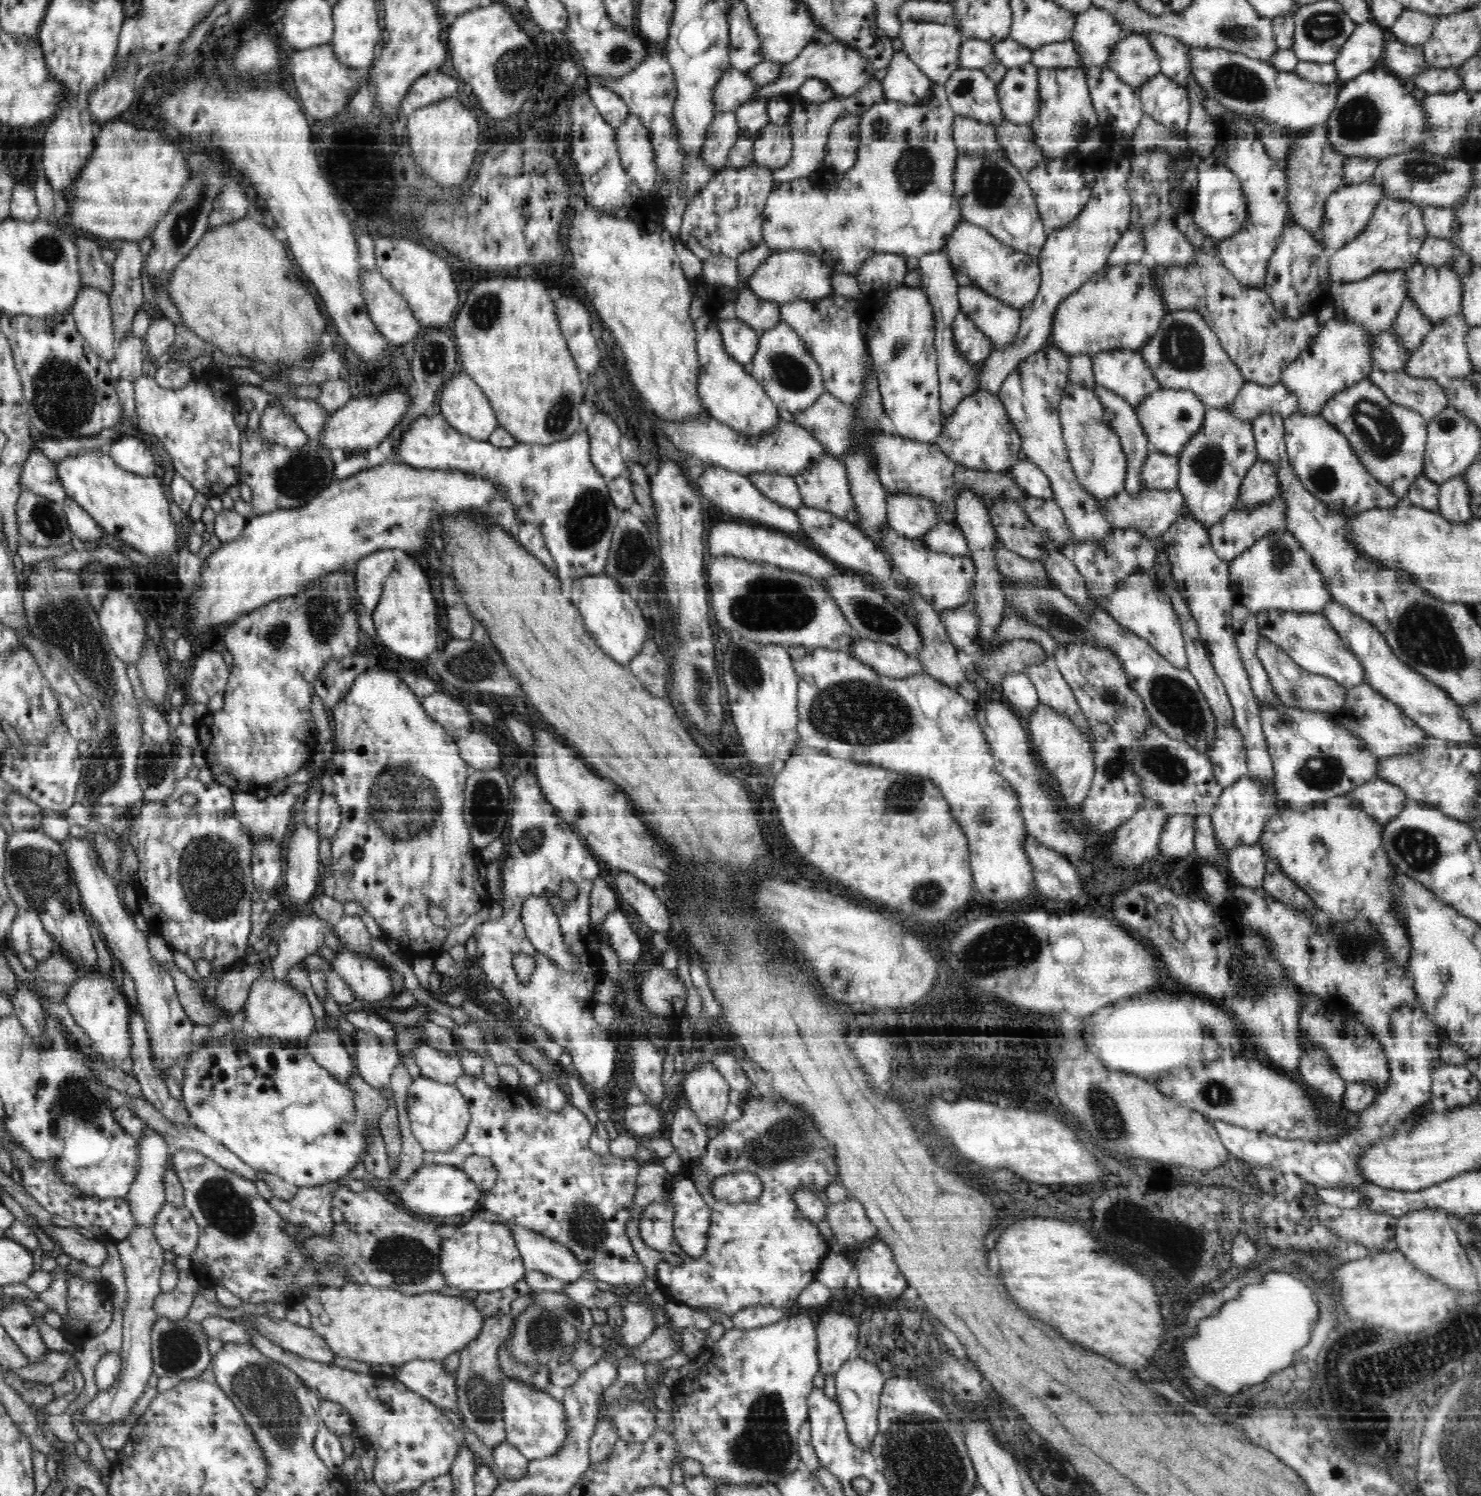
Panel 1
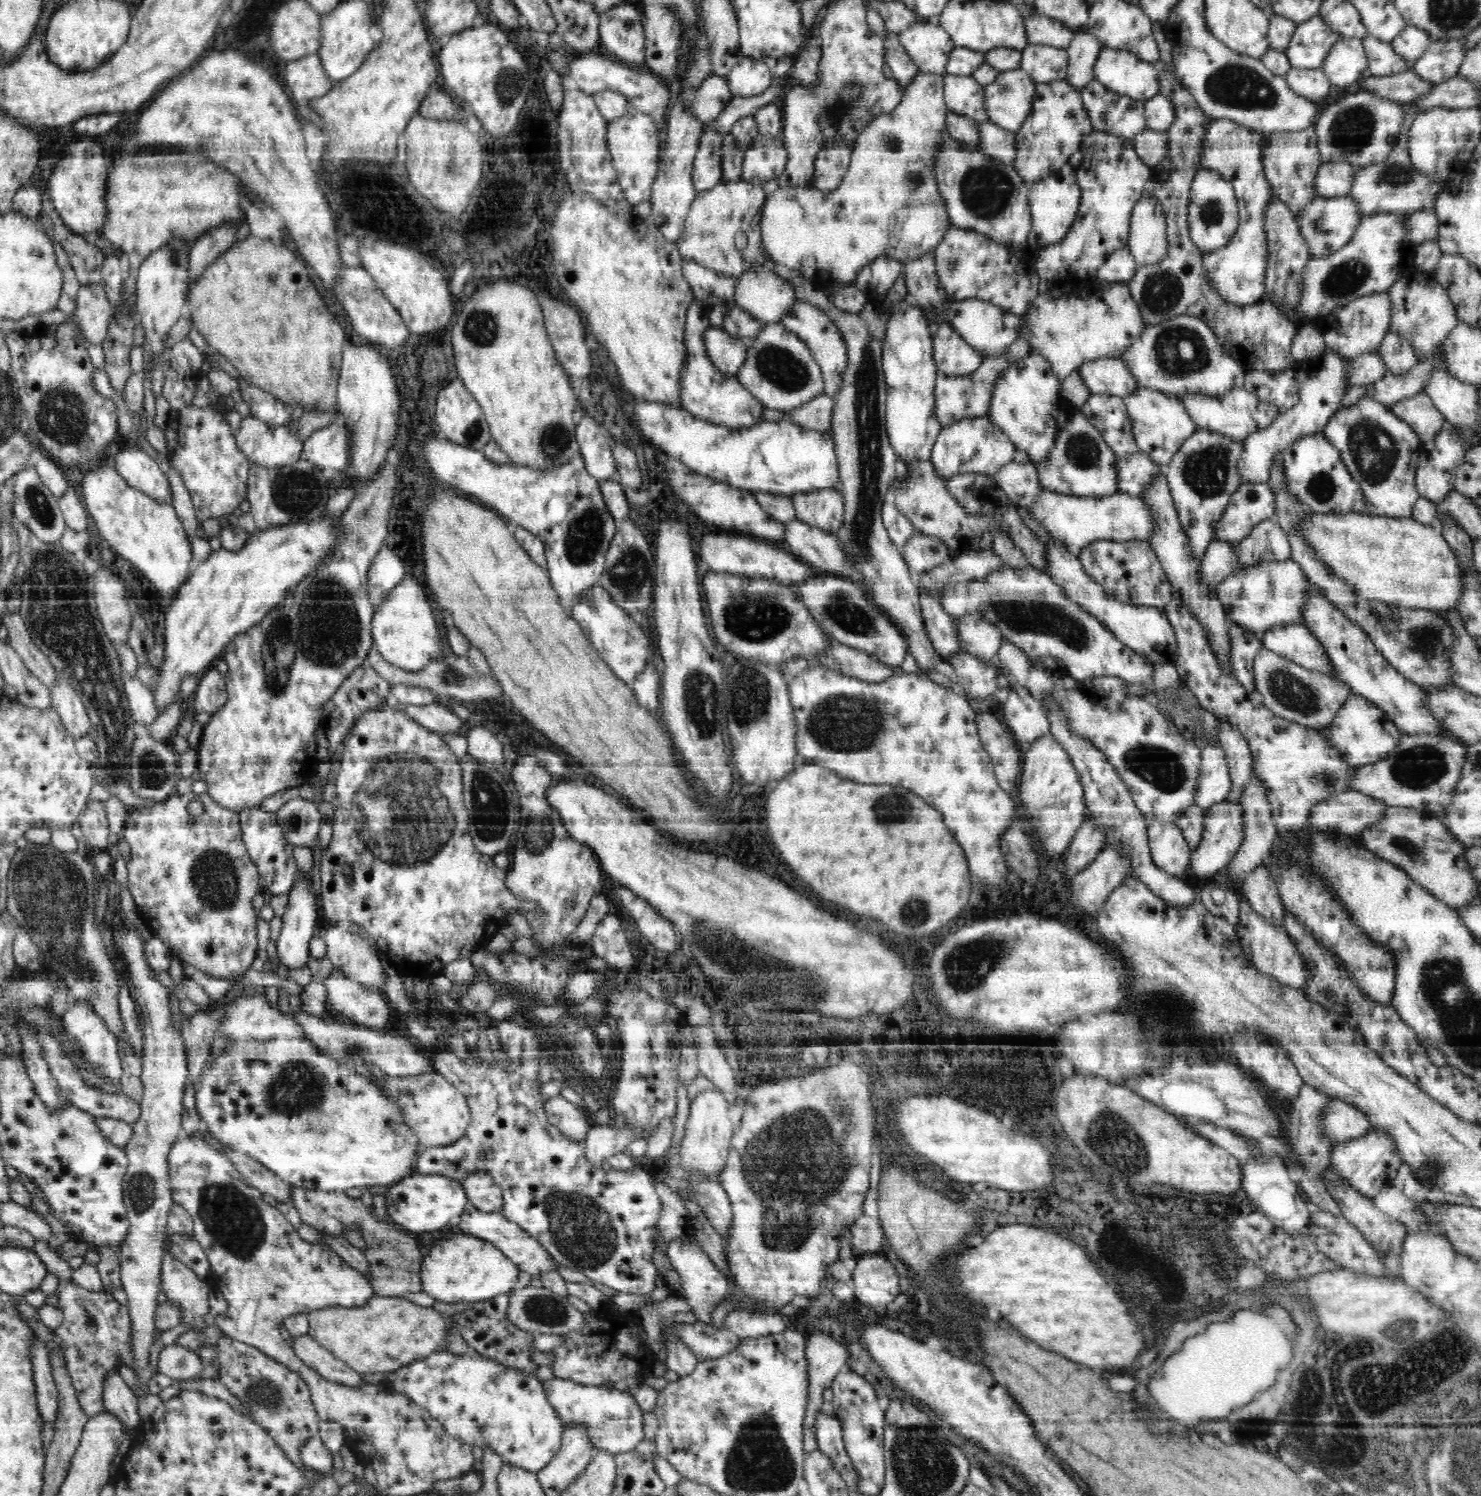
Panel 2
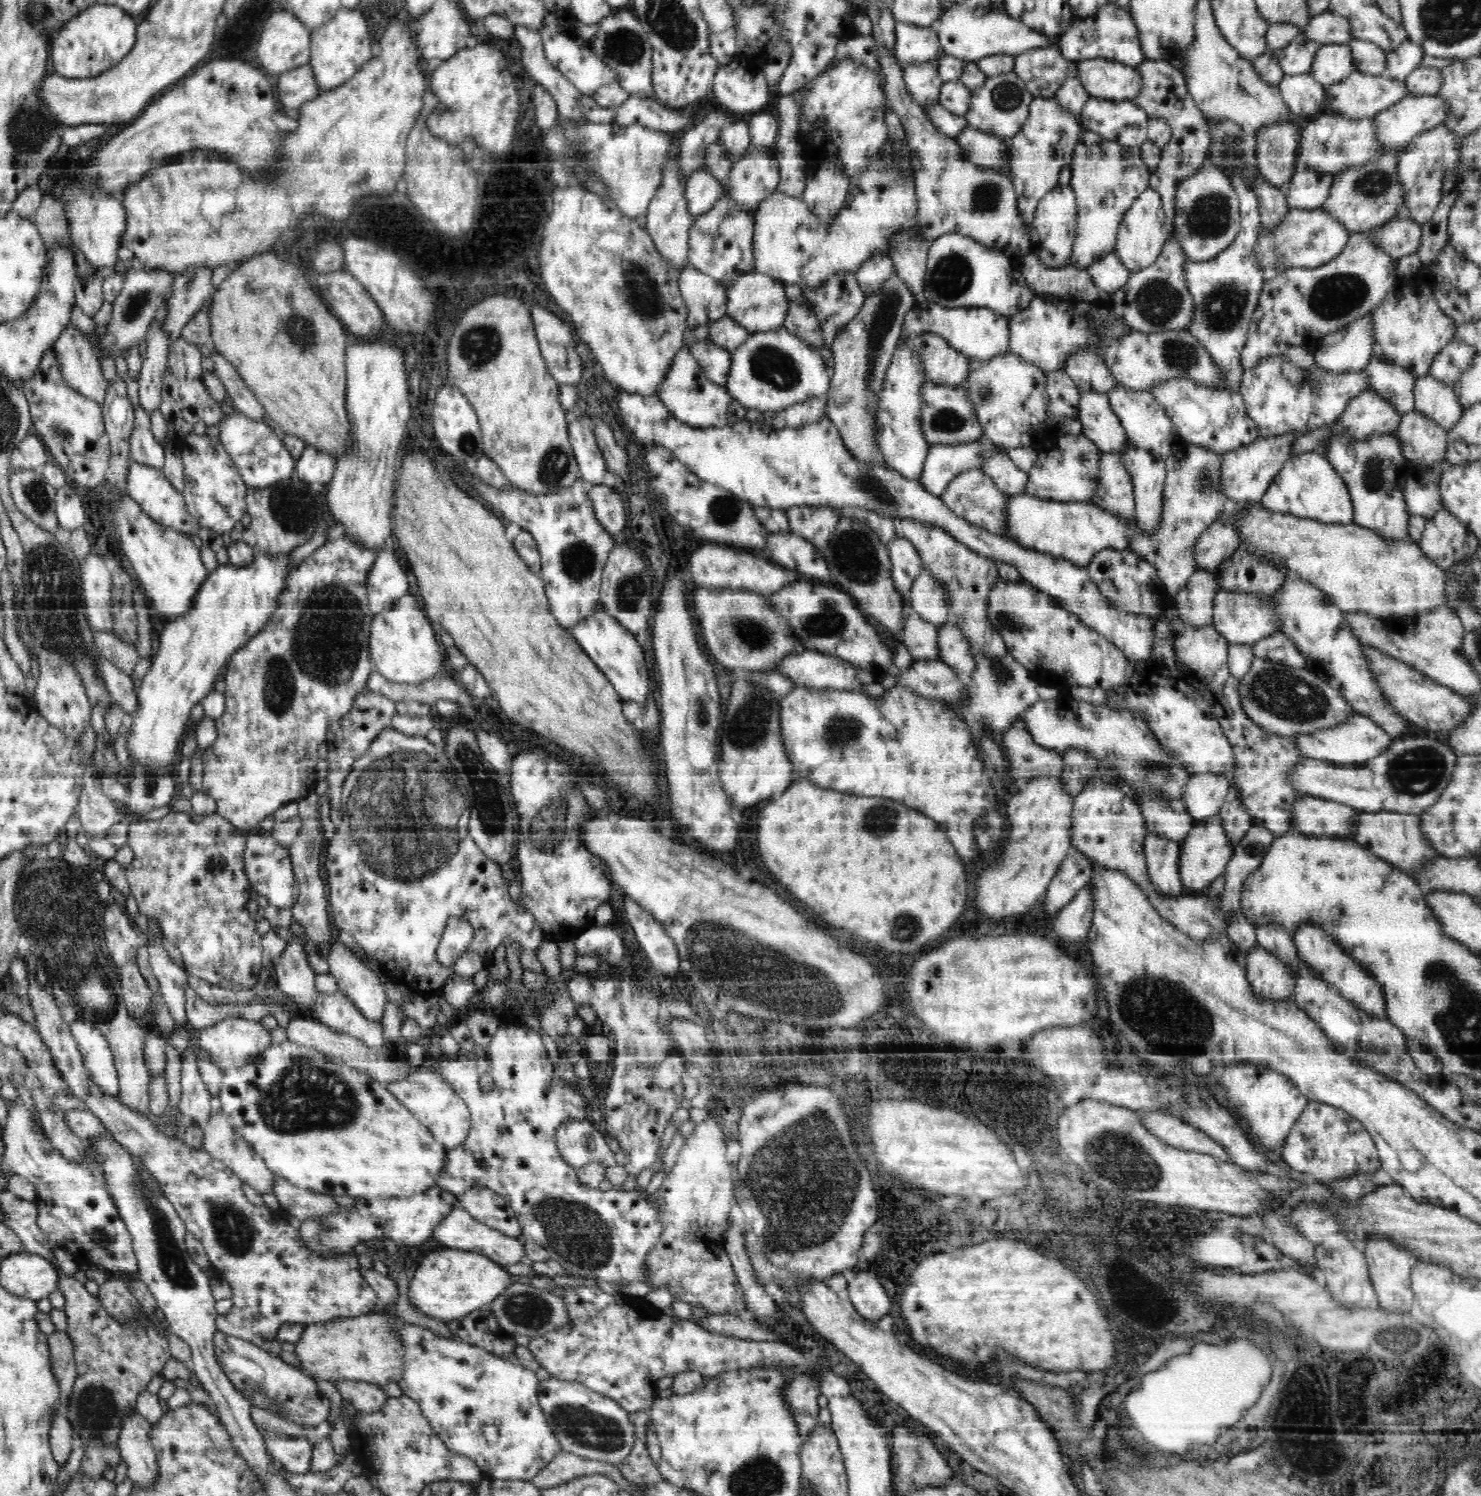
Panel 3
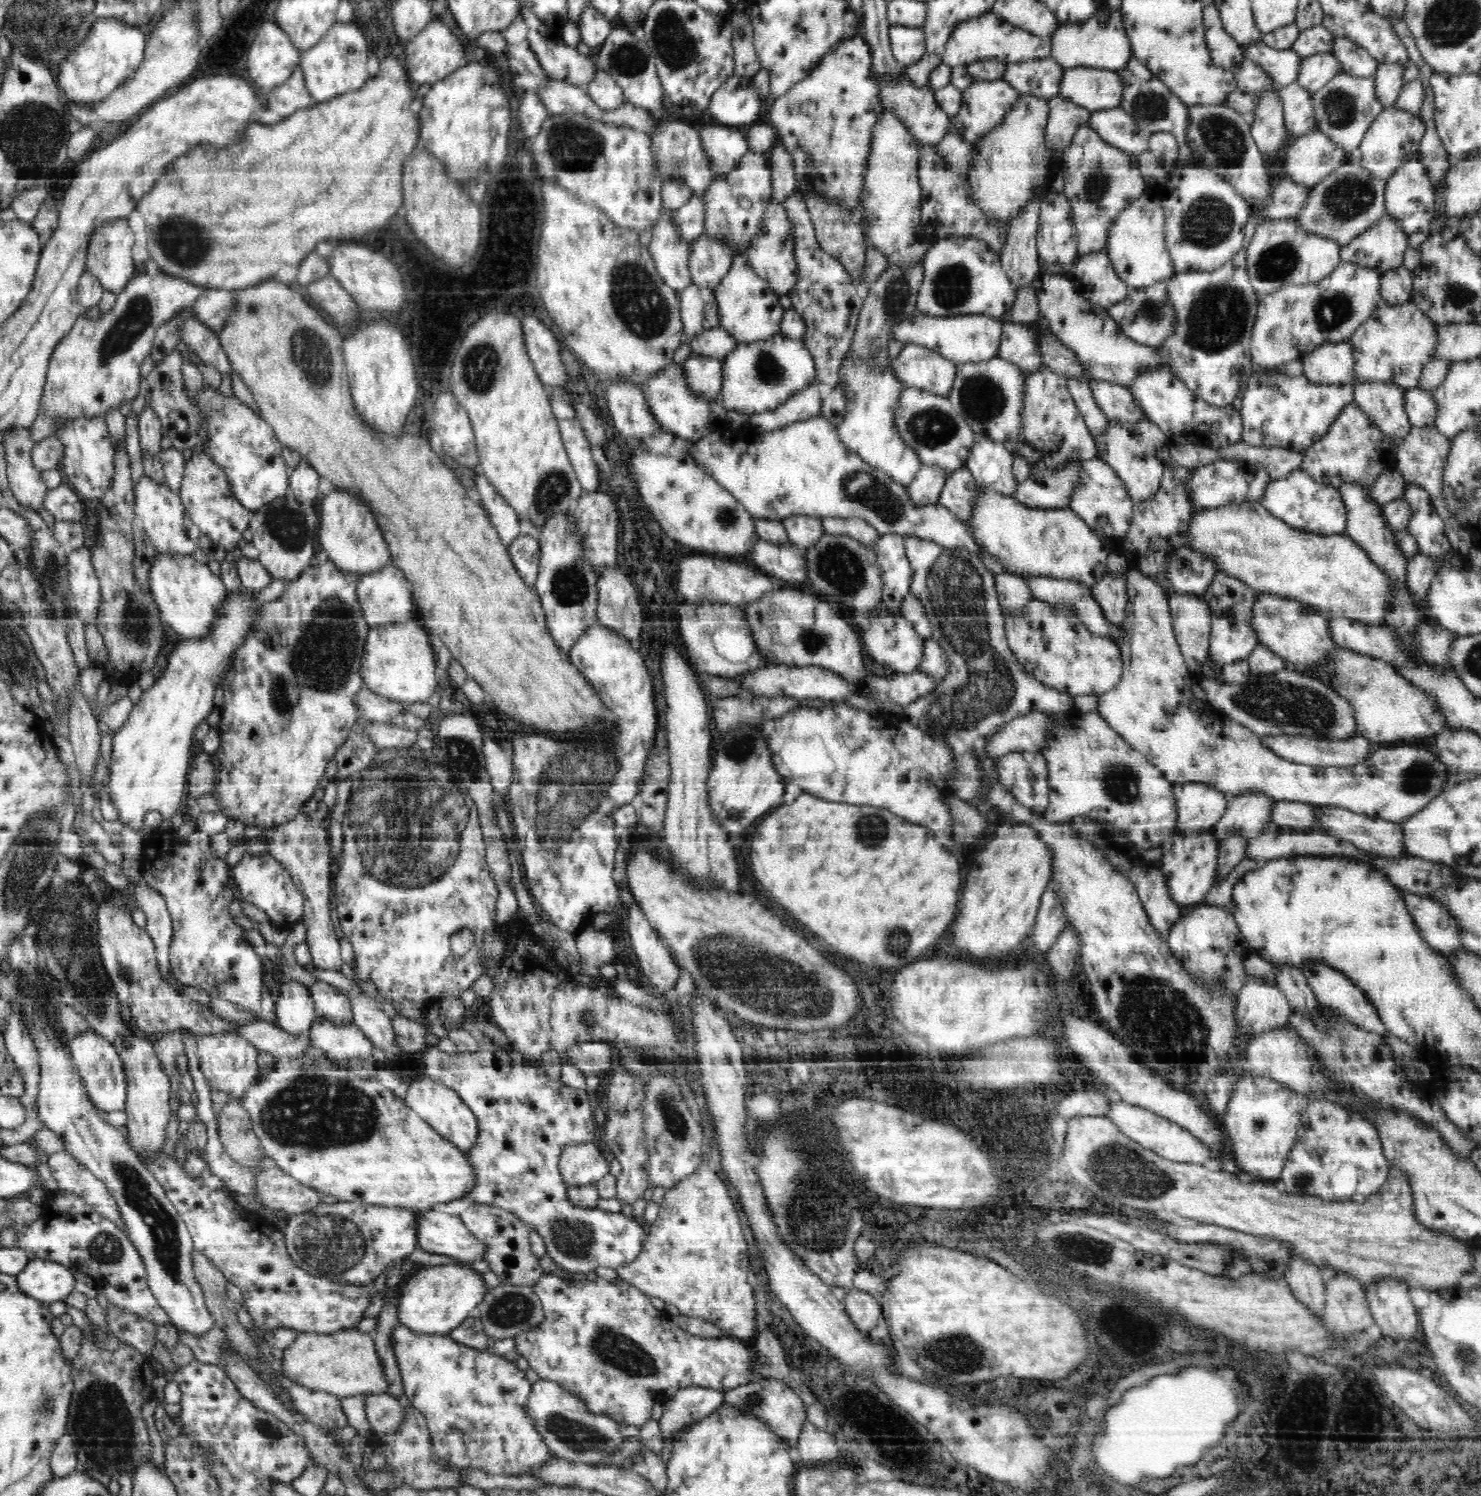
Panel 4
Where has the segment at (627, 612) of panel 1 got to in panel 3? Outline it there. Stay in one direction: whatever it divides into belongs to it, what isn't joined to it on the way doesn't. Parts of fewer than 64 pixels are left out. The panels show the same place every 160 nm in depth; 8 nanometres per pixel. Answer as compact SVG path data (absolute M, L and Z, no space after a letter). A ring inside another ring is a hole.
M598 602L597 612L589 616L578 626L570 630L570 634L578 646L582 647L583 654L590 658L599 671L606 676L608 683L620 694L622 704L638 704L644 710L646 699L650 693L649 671L644 661L644 650L636 641L634 633L625 629L616 618L610 617Z

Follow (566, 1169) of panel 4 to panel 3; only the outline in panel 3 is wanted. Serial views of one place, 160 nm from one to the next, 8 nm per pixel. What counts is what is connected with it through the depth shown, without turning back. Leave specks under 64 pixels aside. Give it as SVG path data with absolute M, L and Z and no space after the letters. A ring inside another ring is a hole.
M589 1118L564 1122L555 1139L563 1160L577 1170L586 1168L590 1162L600 1162L604 1169L627 1164L628 1154L623 1150L611 1152L604 1136Z

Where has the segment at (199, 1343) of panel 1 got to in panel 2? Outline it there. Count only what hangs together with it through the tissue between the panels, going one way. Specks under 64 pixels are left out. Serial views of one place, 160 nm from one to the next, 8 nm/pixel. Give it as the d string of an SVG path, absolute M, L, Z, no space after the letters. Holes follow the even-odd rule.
M176 1342L164 1347L158 1354L158 1370L175 1381L182 1381L198 1376L204 1370L195 1350L190 1350Z

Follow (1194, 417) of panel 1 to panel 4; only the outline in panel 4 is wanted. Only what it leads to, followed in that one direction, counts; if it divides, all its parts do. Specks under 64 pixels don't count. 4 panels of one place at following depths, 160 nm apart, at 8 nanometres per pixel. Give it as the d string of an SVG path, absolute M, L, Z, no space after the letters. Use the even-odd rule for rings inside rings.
M1090 379L1091 394L1098 407L1110 421L1138 421L1144 419L1142 409L1138 407L1132 391L1121 384L1112 384L1103 380Z

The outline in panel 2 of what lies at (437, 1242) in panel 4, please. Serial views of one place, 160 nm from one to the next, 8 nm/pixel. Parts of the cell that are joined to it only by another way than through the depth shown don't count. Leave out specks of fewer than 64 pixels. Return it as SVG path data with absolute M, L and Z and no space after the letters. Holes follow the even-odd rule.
M474 1207L468 1208L455 1221L462 1234L470 1235L471 1238L482 1239L483 1242L488 1242L491 1246L498 1247L502 1254L506 1255L510 1262L514 1263L522 1272L528 1274L546 1274L552 1270L556 1271L559 1264L552 1255L542 1248L542 1244L538 1243L536 1239L531 1238L518 1224L510 1222L506 1217L500 1213L484 1212Z

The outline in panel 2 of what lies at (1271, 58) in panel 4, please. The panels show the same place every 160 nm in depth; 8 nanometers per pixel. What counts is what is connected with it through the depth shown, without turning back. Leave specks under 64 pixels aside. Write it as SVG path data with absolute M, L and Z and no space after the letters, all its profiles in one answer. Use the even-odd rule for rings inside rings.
M1315 14L1296 25L1285 54L1293 68L1314 70L1324 65L1330 49L1340 39L1340 33L1322 15Z

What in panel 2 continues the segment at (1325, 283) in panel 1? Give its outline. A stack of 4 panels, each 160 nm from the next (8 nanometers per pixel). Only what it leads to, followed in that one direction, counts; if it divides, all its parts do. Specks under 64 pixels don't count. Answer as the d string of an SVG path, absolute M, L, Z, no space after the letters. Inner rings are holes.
M1275 196L1264 212L1264 231L1266 231L1266 241L1268 241L1265 292L1270 293L1272 297L1278 297L1284 303L1285 308L1291 308L1297 303L1297 296L1301 291L1301 286L1297 284L1297 281L1301 277L1303 265L1312 259L1308 241L1300 231L1298 218L1290 212L1284 202Z

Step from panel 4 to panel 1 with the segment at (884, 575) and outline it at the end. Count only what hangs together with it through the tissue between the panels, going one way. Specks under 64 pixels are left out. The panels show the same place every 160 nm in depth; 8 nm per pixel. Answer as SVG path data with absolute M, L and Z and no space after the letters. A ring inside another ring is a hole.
M938 523L922 536L922 544L926 551L936 554L969 556L970 551L962 529L954 523Z

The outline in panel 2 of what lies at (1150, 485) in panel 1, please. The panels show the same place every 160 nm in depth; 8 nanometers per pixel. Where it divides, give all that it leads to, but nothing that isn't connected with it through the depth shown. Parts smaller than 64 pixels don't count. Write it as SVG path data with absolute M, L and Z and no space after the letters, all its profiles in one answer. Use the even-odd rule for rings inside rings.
M1140 451L1126 457L1117 456L1115 464L1118 467L1118 492L1132 496L1141 496L1158 473L1164 475L1166 472L1166 466L1157 465L1150 455Z

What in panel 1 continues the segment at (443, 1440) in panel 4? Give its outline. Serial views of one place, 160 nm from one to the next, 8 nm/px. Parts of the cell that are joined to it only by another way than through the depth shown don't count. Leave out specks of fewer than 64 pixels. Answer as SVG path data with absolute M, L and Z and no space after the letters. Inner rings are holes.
M412 1360L395 1368L396 1378L407 1390L414 1391L419 1398L434 1403L438 1410L443 1408L458 1413L455 1372L448 1375L440 1360ZM503 1375L502 1385L502 1415L506 1427L506 1442L514 1446L519 1454L529 1461L548 1458L558 1453L564 1446L568 1435L568 1421L563 1401L558 1401L546 1391L537 1388L533 1383L518 1382Z

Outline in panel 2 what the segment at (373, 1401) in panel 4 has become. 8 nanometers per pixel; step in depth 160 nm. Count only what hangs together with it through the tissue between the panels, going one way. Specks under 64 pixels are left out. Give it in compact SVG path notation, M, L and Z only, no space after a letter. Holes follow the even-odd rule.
M308 1333L295 1337L294 1342L290 1345L295 1355L323 1379L338 1383L339 1386L364 1388L362 1375L352 1371L340 1360L333 1358L329 1352L323 1350L322 1346L310 1338Z

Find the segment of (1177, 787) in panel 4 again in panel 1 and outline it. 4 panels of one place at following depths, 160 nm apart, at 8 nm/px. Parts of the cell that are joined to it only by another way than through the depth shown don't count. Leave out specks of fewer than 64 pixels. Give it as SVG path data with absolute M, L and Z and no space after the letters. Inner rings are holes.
M1235 724L1217 725L1207 758L1210 759L1211 774L1219 788L1233 786L1238 779L1248 775L1244 739Z

